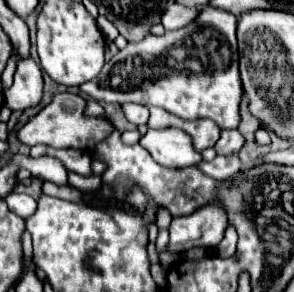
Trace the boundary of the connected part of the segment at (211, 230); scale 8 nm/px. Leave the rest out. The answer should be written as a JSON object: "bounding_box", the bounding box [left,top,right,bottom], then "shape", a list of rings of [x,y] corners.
{"bounding_box":[169,205,227,253],"shape":[[[215,205],[199,209],[199,213],[187,217],[175,217],[169,227],[169,251],[185,253],[193,247],[217,247],[225,229],[227,217],[223,217],[223,209],[215,209]]]}

